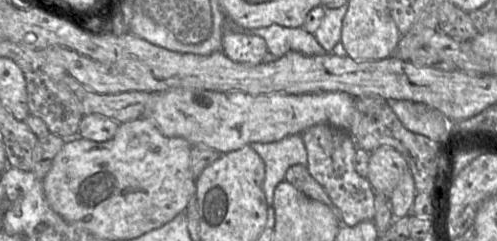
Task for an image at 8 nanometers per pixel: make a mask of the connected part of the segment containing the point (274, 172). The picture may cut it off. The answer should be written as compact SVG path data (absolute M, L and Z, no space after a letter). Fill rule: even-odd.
M290 135L270 143L251 143L250 146L264 161L263 190L268 207L271 207L275 188L284 181L288 168L296 164L307 165L308 157L302 135Z

